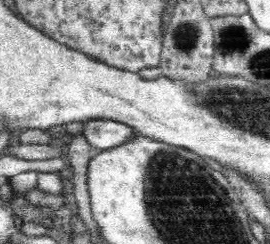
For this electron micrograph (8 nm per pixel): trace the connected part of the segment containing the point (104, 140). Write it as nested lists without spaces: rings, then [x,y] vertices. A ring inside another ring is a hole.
[[[88,120],[80,133],[91,146],[108,150],[123,145],[129,138],[135,137],[137,131],[115,120]]]

